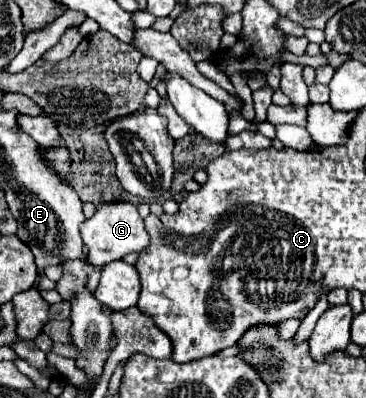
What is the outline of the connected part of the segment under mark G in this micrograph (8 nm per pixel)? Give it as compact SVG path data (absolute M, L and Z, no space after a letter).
M103 202L97 206L97 212L83 222L81 228L83 244L89 250L89 262L101 268L107 262L121 260L129 252L141 252L149 244L149 236L145 232L143 220L137 212L137 206L131 202Z

